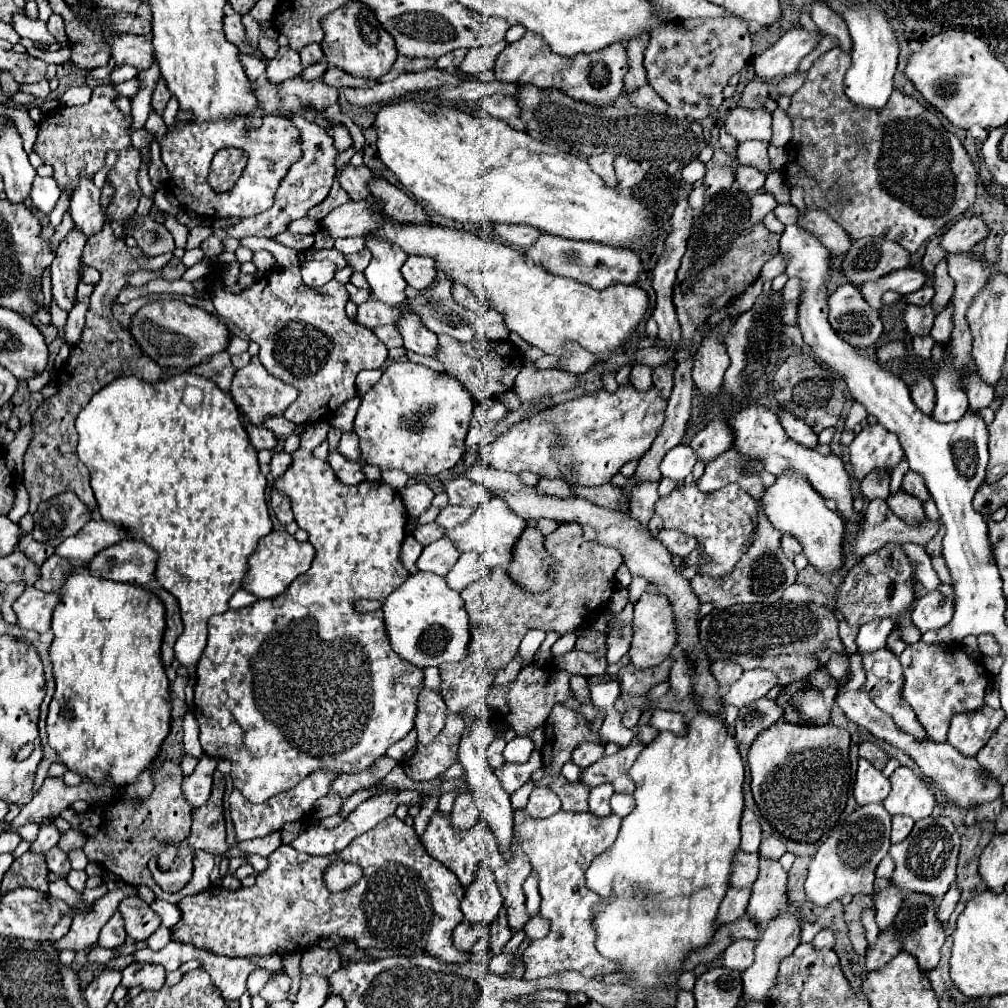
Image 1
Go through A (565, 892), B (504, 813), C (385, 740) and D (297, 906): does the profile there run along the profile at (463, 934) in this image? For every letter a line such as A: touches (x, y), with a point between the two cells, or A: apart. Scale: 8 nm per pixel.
A: apart
B: apart
C: apart
D: touches (453, 941)

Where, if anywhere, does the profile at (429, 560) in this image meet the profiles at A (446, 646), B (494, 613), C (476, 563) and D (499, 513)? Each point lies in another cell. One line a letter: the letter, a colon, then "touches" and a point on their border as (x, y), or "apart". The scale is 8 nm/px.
A: touches (432, 572)
B: apart
C: touches (454, 564)
D: touches (453, 542)

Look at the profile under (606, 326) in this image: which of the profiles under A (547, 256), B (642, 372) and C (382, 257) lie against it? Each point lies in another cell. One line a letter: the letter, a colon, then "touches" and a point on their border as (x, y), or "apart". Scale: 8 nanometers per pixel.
A: touches (573, 278)
B: apart
C: touches (391, 242)

